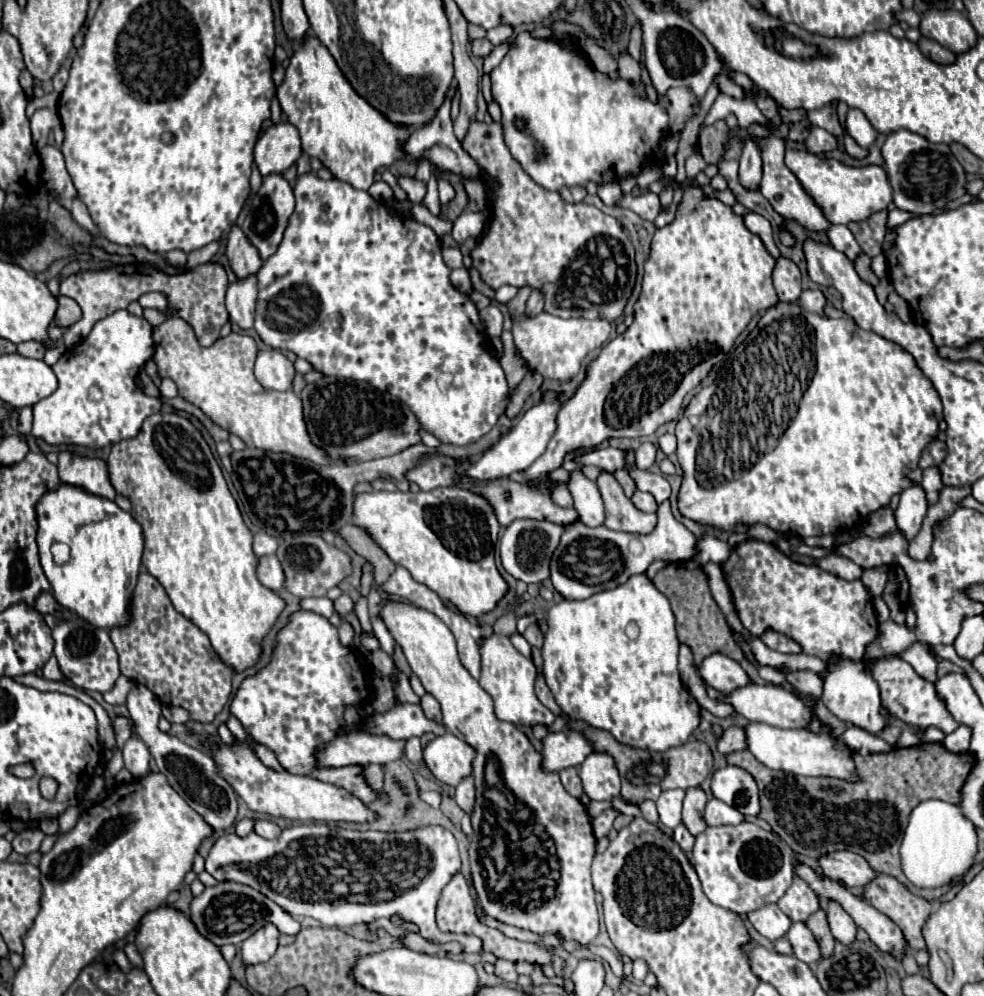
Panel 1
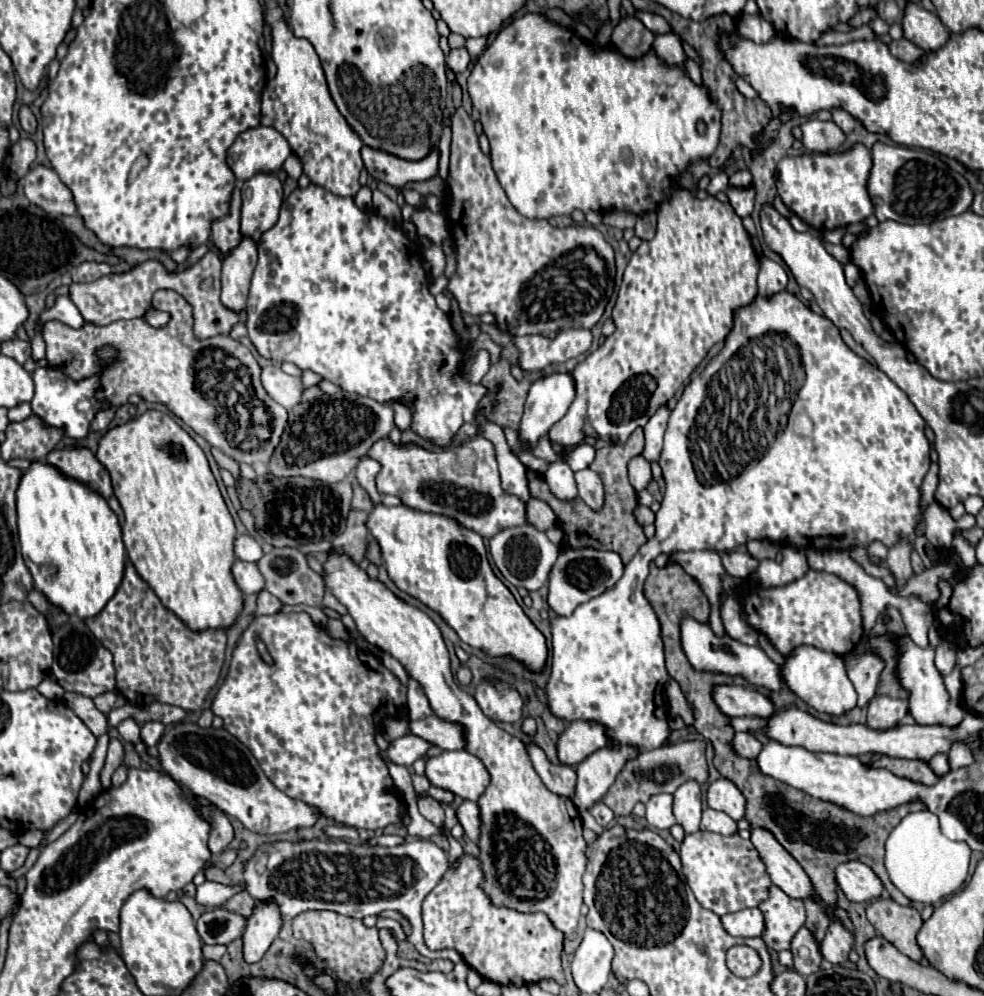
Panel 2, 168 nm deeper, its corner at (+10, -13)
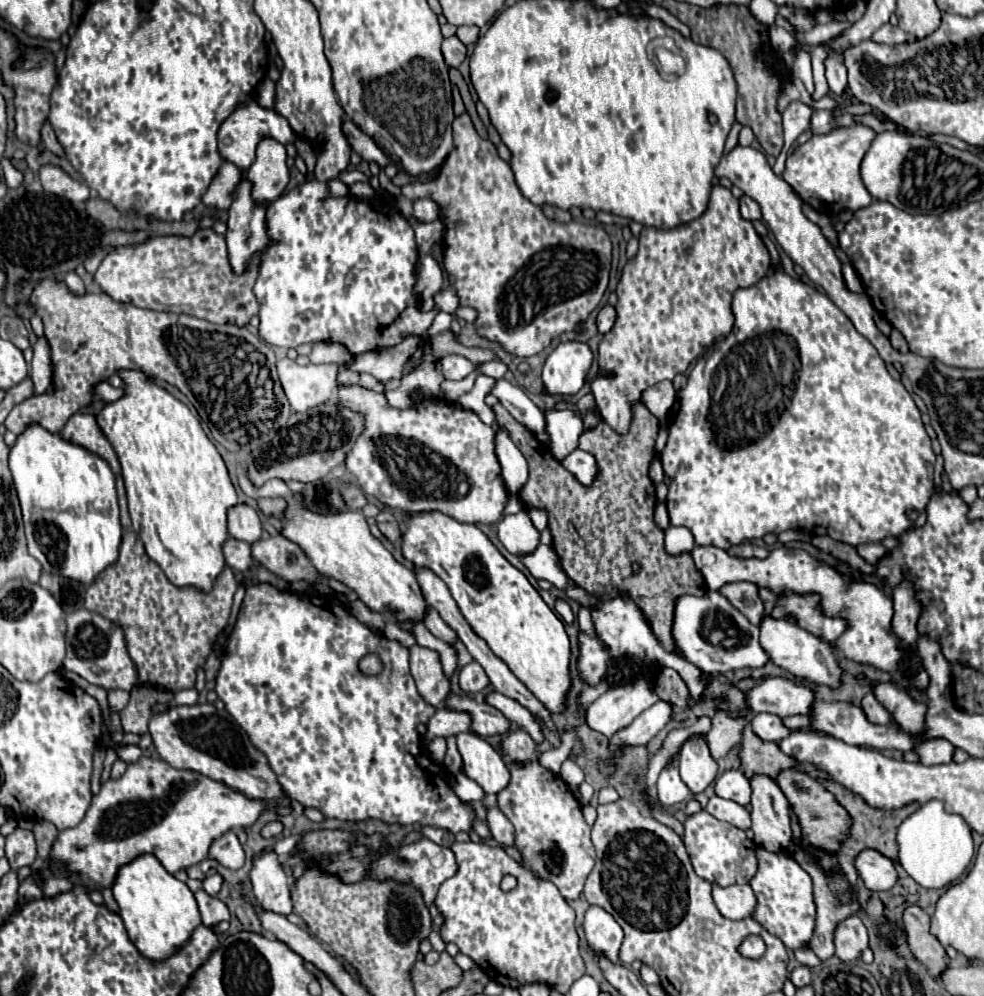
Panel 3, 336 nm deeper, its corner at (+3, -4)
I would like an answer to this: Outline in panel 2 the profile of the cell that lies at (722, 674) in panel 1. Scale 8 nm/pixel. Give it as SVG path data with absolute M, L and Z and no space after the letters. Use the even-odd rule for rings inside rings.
M716 686L714 700L726 716L774 716L774 702L758 690L744 686Z

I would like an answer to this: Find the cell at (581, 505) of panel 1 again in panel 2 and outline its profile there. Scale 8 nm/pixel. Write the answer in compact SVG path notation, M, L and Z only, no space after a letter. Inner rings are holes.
M558 450L556 454L558 454L558 460L548 464L544 480L548 482L554 496L558 496L560 500L574 500L578 496L578 488L574 484L574 472L566 462L568 450Z

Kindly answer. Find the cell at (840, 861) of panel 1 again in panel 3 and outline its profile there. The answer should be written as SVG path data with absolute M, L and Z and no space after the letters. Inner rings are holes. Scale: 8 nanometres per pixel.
M865 849L855 857L855 869L869 891L889 891L897 881L895 865L873 849Z

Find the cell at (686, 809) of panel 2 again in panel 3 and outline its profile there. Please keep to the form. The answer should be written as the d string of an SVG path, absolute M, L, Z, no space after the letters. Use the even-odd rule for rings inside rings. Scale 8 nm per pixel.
M701 735L685 741L679 755L679 771L683 783L689 787L693 795L703 793L705 787L713 783L717 775L717 763L709 755L709 749Z

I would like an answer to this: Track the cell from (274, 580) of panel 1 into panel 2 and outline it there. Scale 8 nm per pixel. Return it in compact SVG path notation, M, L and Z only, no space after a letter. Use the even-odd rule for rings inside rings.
M234 560L234 564L232 564L232 576L234 576L238 588L244 594L258 594L264 588L262 574L258 572L258 566L252 564L252 562Z

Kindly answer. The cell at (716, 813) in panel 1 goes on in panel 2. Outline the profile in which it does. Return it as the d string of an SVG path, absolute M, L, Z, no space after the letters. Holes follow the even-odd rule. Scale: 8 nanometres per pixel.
M706 808L702 812L702 822L700 822L700 830L710 830L710 832L718 832L722 836L730 836L736 834L736 822L726 814L726 812L718 812L712 808Z

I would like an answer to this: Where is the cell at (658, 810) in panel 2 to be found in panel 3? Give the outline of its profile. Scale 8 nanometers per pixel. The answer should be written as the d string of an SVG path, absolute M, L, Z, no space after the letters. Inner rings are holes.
M669 767L663 769L657 781L657 801L663 807L671 807L671 805L681 805L685 801L689 801L693 795L689 793L687 785L681 781L679 777L679 769Z

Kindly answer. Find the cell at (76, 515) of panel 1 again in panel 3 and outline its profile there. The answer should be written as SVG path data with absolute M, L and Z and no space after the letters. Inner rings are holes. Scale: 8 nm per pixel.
M31 425L17 437L17 443L9 453L9 467L23 509L29 553L41 563L45 573L89 585L97 575L101 575L101 571L105 571L105 567L109 567L109 563L117 563L117 547L121 545L123 527L119 521L115 475L107 461L75 443L63 441L61 435L53 435L39 425Z

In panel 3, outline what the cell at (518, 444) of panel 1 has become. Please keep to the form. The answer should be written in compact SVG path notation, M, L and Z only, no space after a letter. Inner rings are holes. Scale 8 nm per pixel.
M561 343L545 361L543 385L553 397L571 397L583 385L589 373L593 355L585 343Z

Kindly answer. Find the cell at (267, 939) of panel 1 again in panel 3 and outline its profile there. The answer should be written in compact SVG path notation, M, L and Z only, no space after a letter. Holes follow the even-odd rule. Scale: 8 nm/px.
M265 851L253 859L251 883L253 895L257 903L265 907L265 911L273 911L279 915L289 915L293 911L289 877L273 851Z

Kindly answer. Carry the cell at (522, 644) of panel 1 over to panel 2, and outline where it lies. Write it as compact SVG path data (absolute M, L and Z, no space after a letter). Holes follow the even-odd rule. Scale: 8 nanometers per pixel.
M574 720L566 726L564 734L558 738L558 758L562 764L580 764L586 756L604 748L610 742L604 724Z

